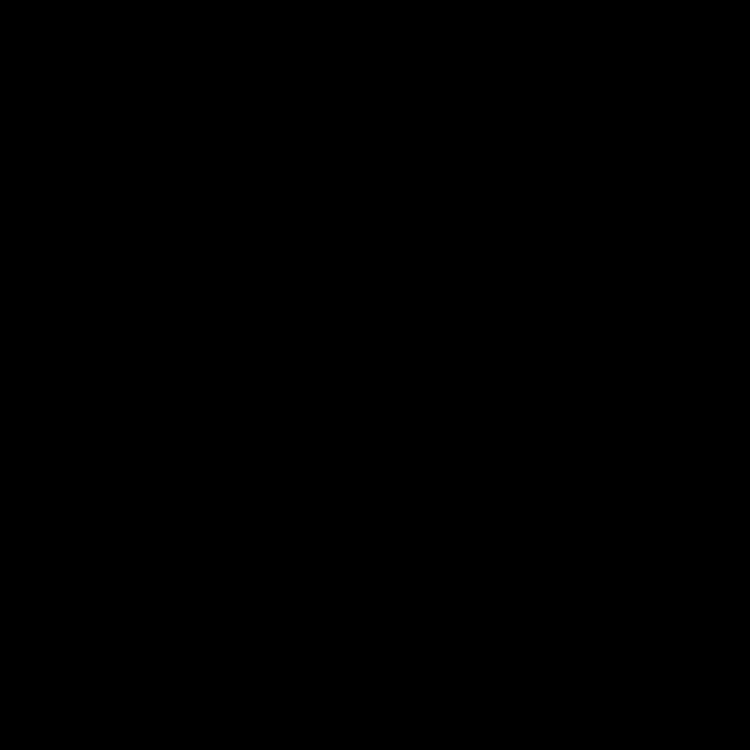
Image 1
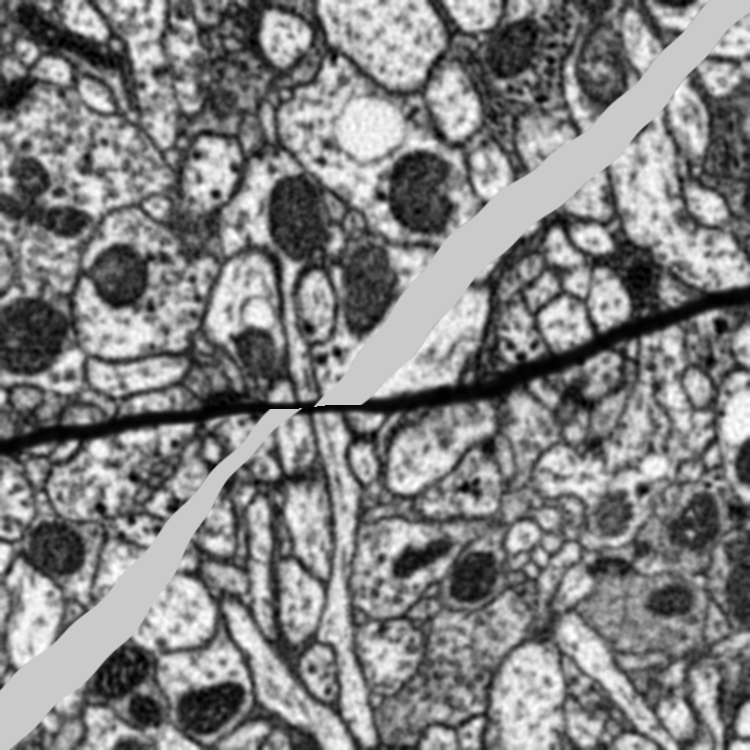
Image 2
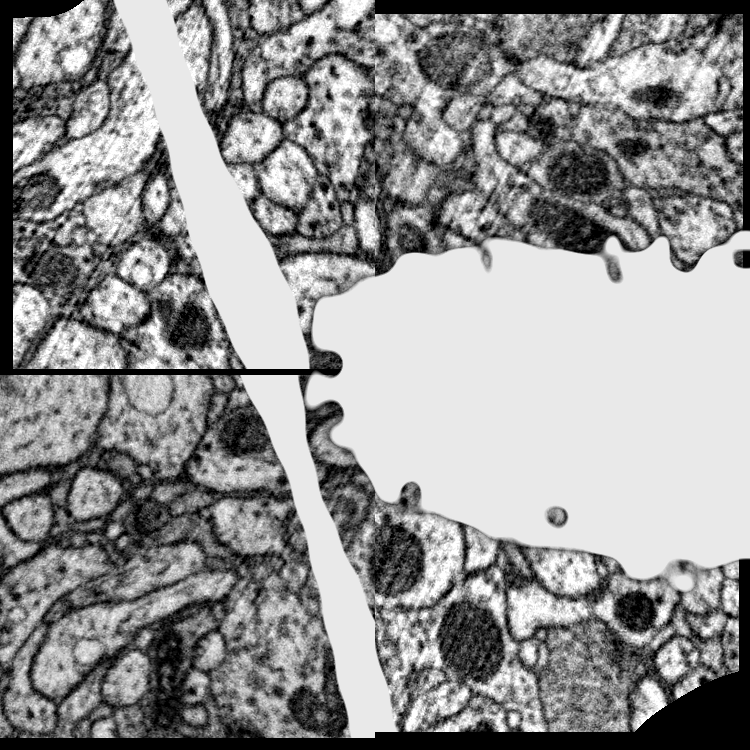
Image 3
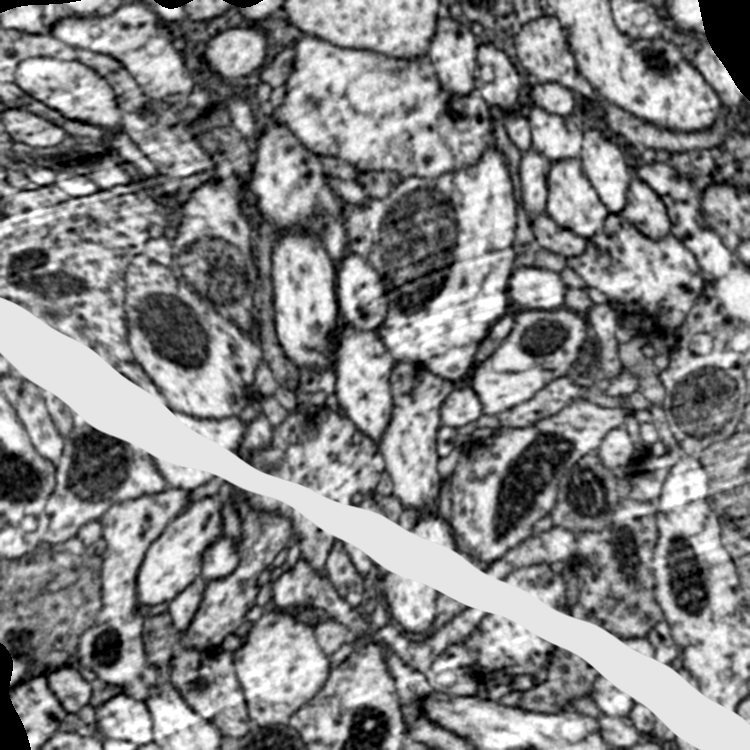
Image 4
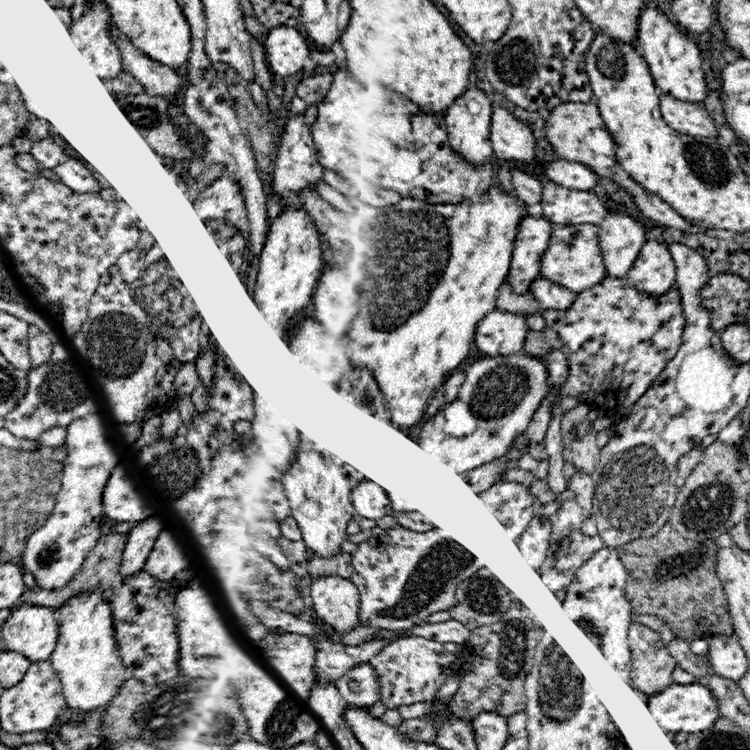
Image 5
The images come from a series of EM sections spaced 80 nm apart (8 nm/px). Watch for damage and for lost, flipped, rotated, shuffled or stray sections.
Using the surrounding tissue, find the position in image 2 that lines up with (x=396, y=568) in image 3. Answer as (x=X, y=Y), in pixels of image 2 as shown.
(x=112, y=279)

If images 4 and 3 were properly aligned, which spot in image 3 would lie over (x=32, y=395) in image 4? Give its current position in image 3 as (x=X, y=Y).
(x=421, y=703)

